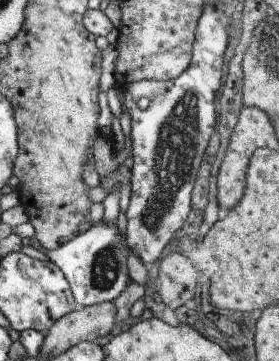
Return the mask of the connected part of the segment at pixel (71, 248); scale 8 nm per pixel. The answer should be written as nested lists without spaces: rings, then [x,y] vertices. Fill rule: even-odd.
[[[100,221],[91,224],[63,246],[43,253],[49,261],[53,261],[61,269],[77,307],[112,302],[125,290],[126,281],[130,279],[125,264],[130,252],[126,244],[125,232],[119,233],[115,222],[107,225]]]

